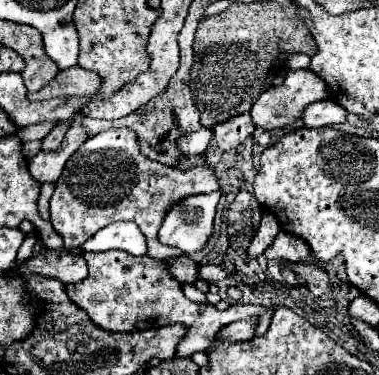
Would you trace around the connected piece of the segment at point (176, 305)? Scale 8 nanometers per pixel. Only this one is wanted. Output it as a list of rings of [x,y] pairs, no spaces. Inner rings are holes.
[[[102,251],[90,253],[90,273],[80,283],[66,285],[66,293],[72,303],[88,313],[94,325],[108,331],[140,331],[148,327],[162,327],[182,323],[186,335],[178,343],[176,357],[192,357],[198,351],[206,351],[212,345],[214,335],[228,323],[246,317],[260,317],[256,335],[264,335],[272,317],[272,309],[260,305],[234,303],[226,311],[218,311],[210,303],[194,303],[182,293],[182,285],[172,277],[170,265],[148,255],[134,257],[126,251]]]

